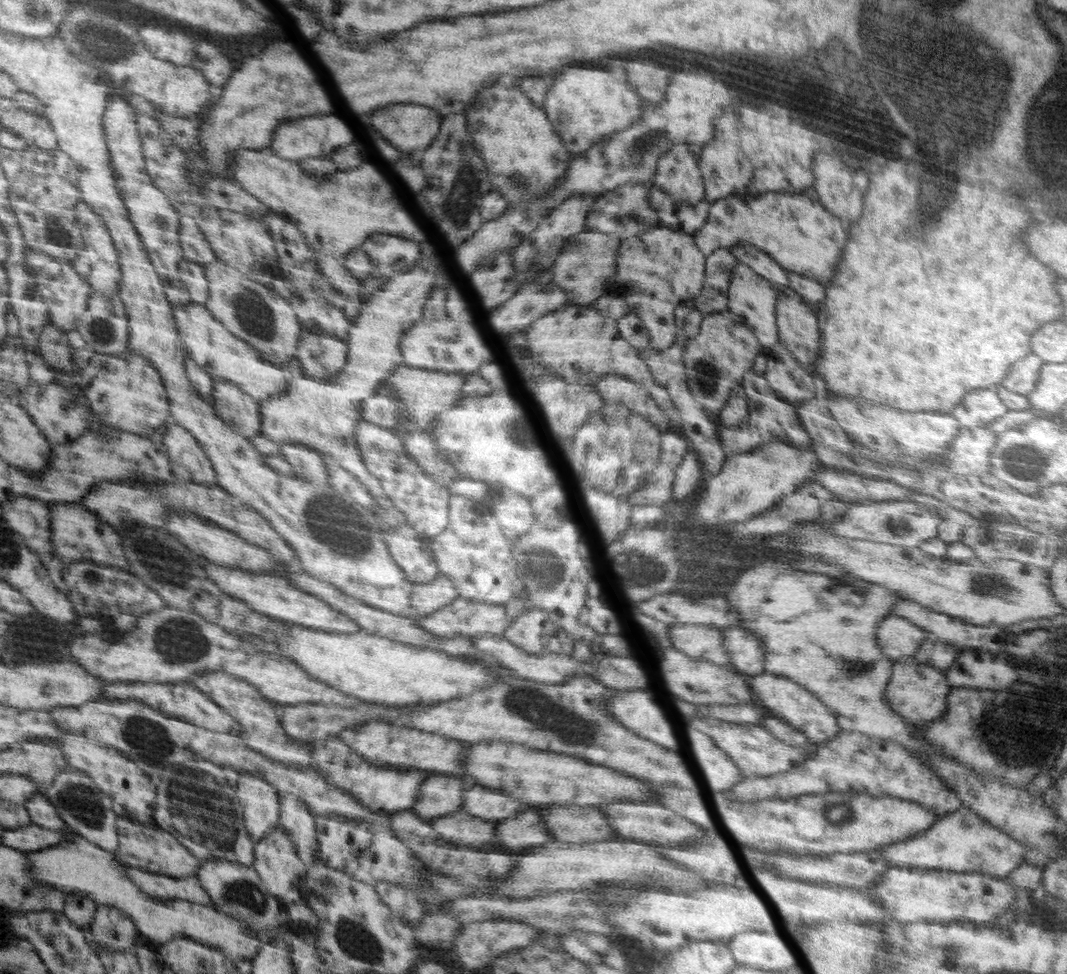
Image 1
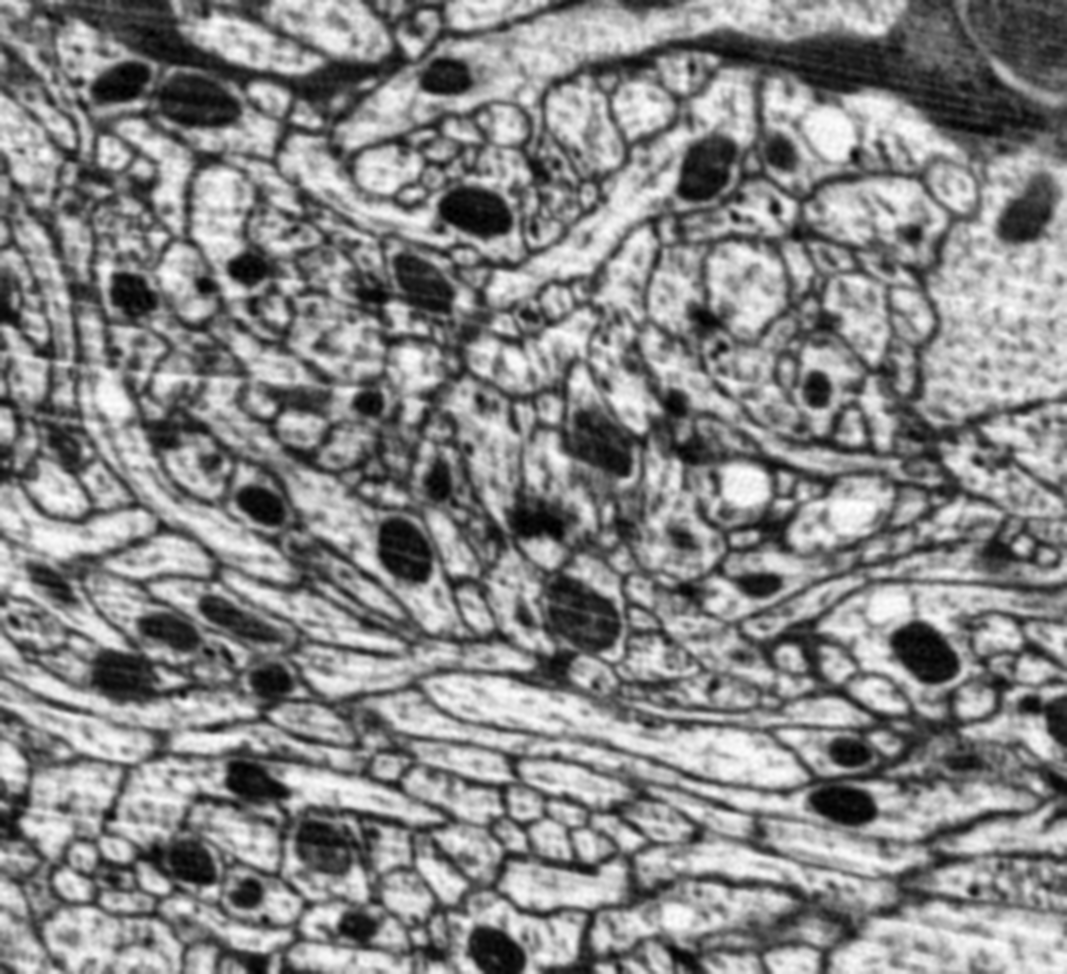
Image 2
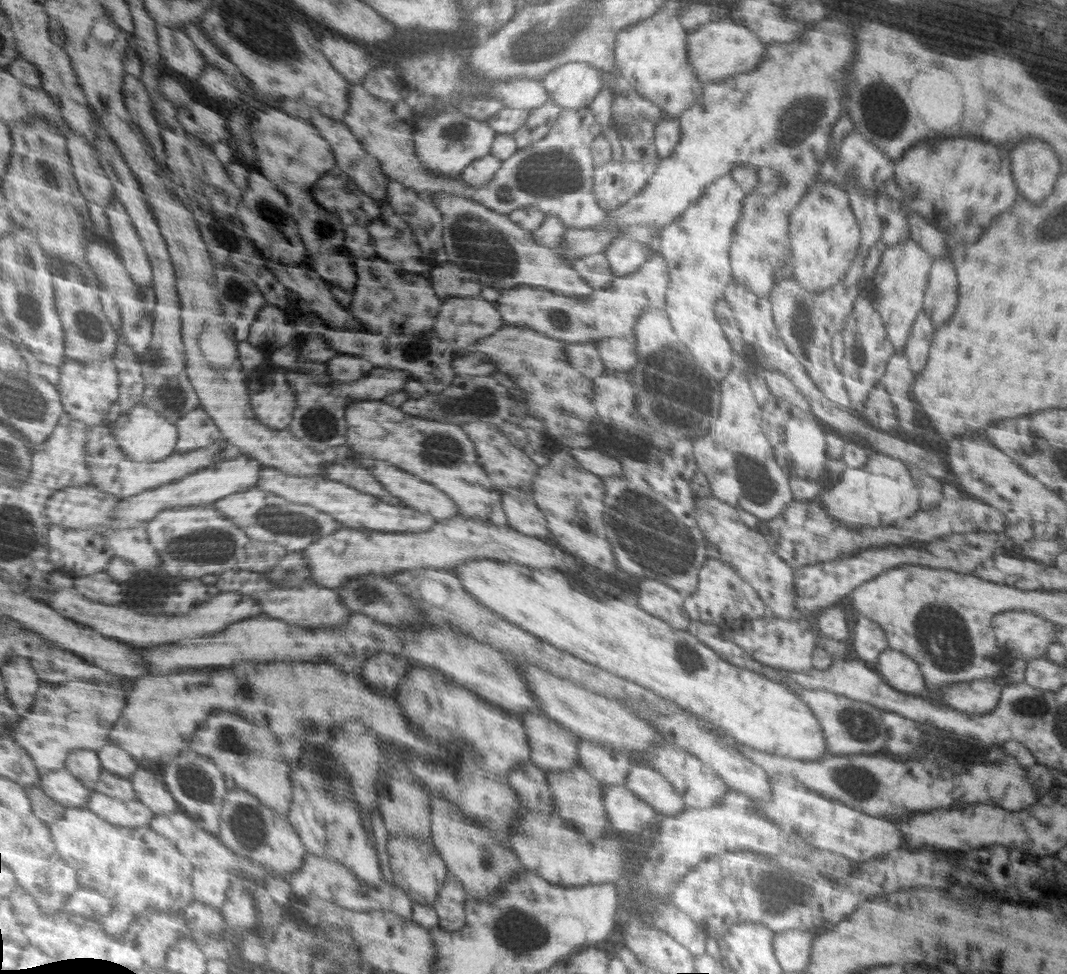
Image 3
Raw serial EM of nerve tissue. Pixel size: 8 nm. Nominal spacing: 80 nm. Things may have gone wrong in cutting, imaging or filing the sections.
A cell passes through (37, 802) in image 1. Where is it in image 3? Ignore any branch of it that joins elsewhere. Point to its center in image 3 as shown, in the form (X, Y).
(149, 791)

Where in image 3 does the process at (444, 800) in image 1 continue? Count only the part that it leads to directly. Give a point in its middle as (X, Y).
(552, 747)

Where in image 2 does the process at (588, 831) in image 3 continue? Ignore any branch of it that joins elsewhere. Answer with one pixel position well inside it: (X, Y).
(550, 839)

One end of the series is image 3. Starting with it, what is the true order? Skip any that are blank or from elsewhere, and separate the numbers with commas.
3, 2, 1

